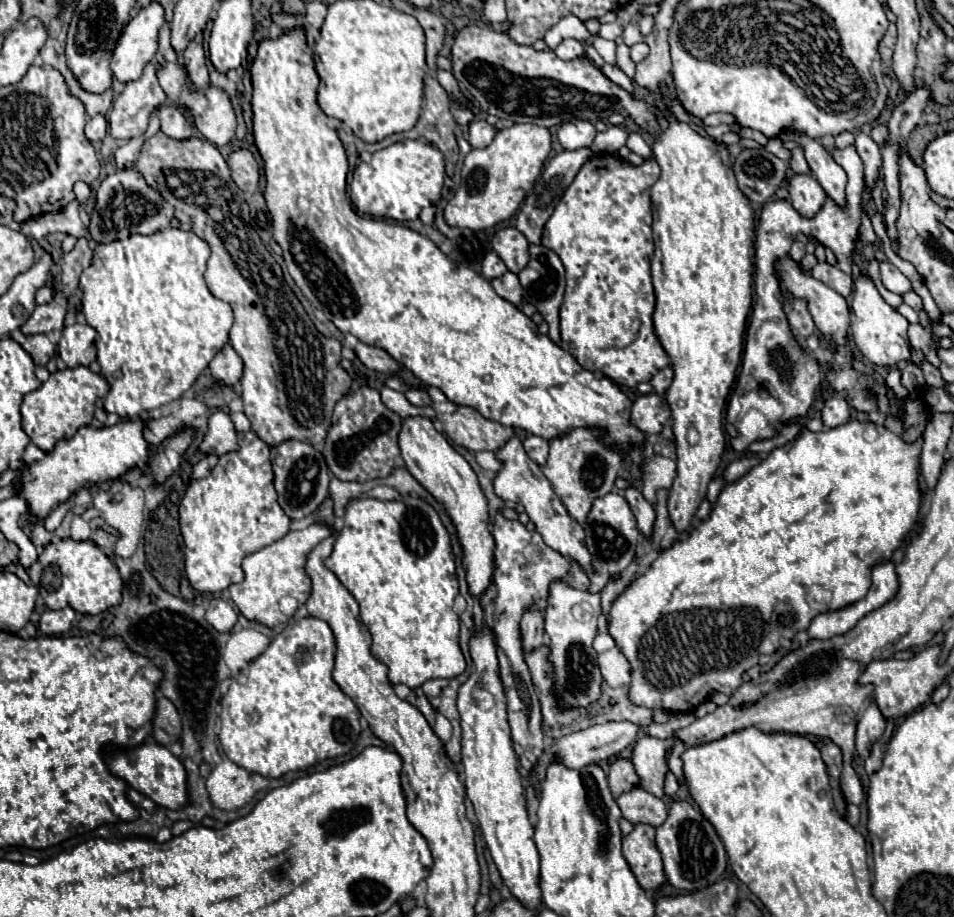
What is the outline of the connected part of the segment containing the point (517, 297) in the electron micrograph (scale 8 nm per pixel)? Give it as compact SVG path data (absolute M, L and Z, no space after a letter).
M507 271L505 275L495 277L495 279L491 281L491 285L493 285L493 289L495 289L503 299L511 301L513 305L521 305L523 289L521 289L521 283L519 283L519 279L517 279L515 273Z

